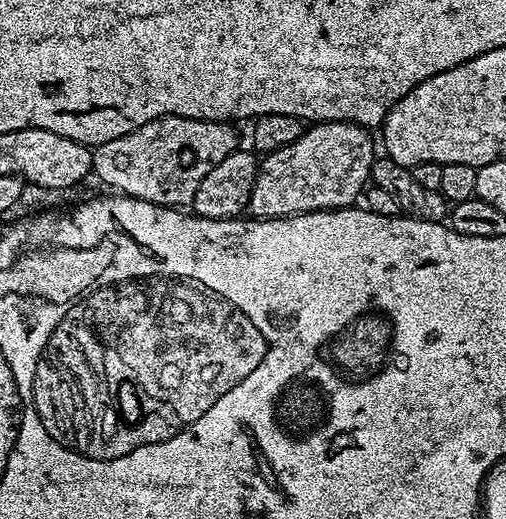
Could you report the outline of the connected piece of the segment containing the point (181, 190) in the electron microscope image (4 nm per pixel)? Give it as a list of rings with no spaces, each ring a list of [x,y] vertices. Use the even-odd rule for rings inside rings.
[[[164,116],[138,130],[94,147],[93,171],[112,191],[155,202],[165,207],[192,205],[199,183],[227,156],[236,151],[236,128],[228,121]]]

